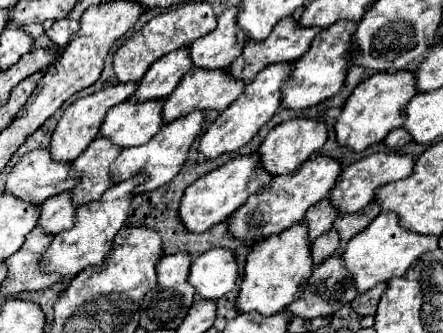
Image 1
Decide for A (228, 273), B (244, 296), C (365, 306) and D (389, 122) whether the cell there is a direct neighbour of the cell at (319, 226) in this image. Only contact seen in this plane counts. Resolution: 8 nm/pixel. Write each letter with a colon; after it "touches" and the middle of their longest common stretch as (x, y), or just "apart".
A: apart
B: touches (306, 231)
C: apart
D: apart

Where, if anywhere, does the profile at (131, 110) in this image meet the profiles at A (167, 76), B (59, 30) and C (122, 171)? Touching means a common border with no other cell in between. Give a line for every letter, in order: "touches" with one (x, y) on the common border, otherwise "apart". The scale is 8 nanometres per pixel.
A: touches (146, 101)
B: apart
C: touches (145, 142)

